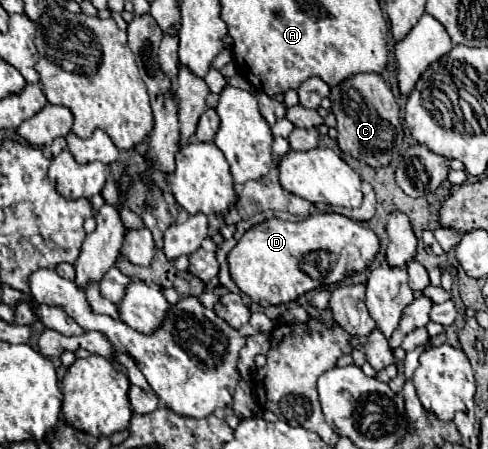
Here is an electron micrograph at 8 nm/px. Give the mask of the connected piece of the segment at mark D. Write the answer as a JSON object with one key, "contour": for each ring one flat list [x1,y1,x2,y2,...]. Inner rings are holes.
{"contour":[[318,213,296,223,274,217,270,221,254,225,244,233,238,245,230,251,228,265,230,265,230,275,234,283,252,301,260,305,280,305,280,303,290,303,308,291,330,287,344,281,346,277,362,273,372,263,378,249,380,249,380,239,376,237,376,233,358,221,348,219,346,215]]}

